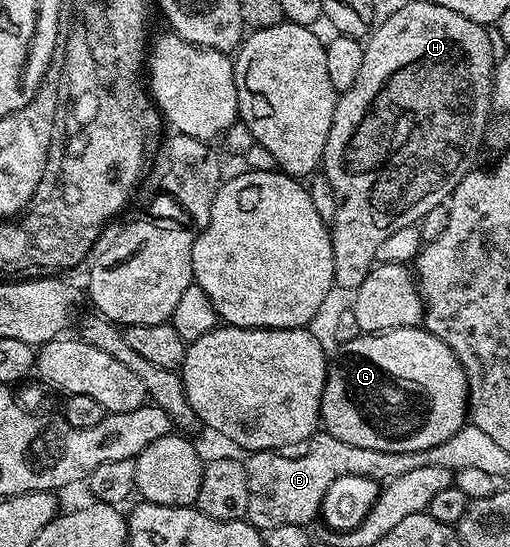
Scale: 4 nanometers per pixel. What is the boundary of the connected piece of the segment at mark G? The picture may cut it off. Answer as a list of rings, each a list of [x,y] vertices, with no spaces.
[[[424,327],[400,328],[390,332],[374,332],[362,334],[353,340],[346,340],[340,345],[341,353],[332,357],[329,373],[325,379],[325,389],[321,399],[321,424],[324,431],[330,432],[339,442],[351,442],[351,446],[367,446],[367,450],[387,450],[388,452],[422,452],[431,450],[431,446],[439,446],[439,442],[447,442],[459,429],[465,427],[469,415],[469,387],[463,366],[459,358],[435,334],[426,332]]]

